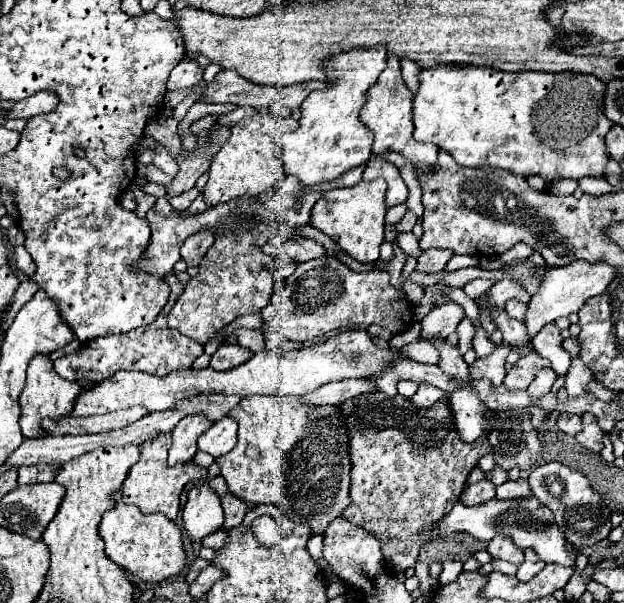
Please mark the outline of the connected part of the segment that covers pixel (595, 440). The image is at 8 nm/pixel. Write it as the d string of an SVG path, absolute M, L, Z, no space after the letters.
M590 413L582 415L582 425L584 425L584 429L576 435L576 441L580 445L584 445L586 449L590 449L592 453L600 453L602 451L602 437L606 433L598 427L594 415L590 415Z

